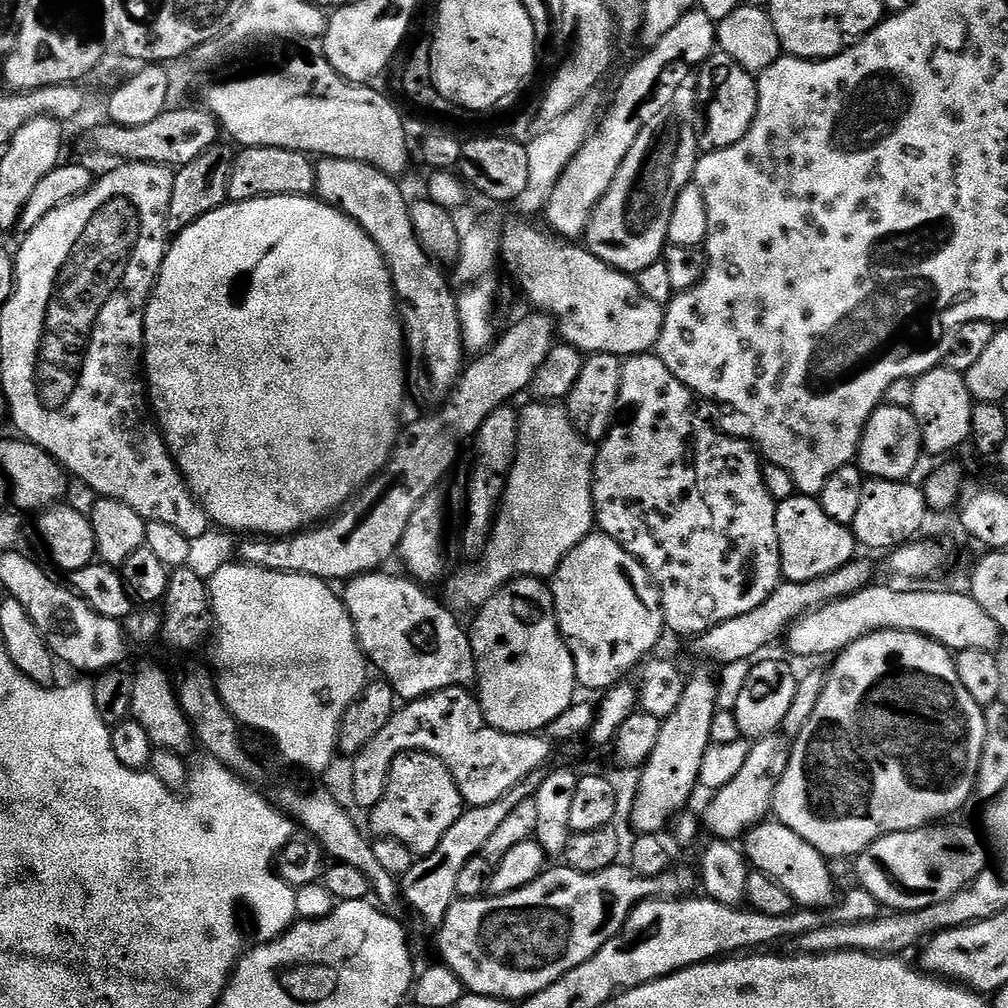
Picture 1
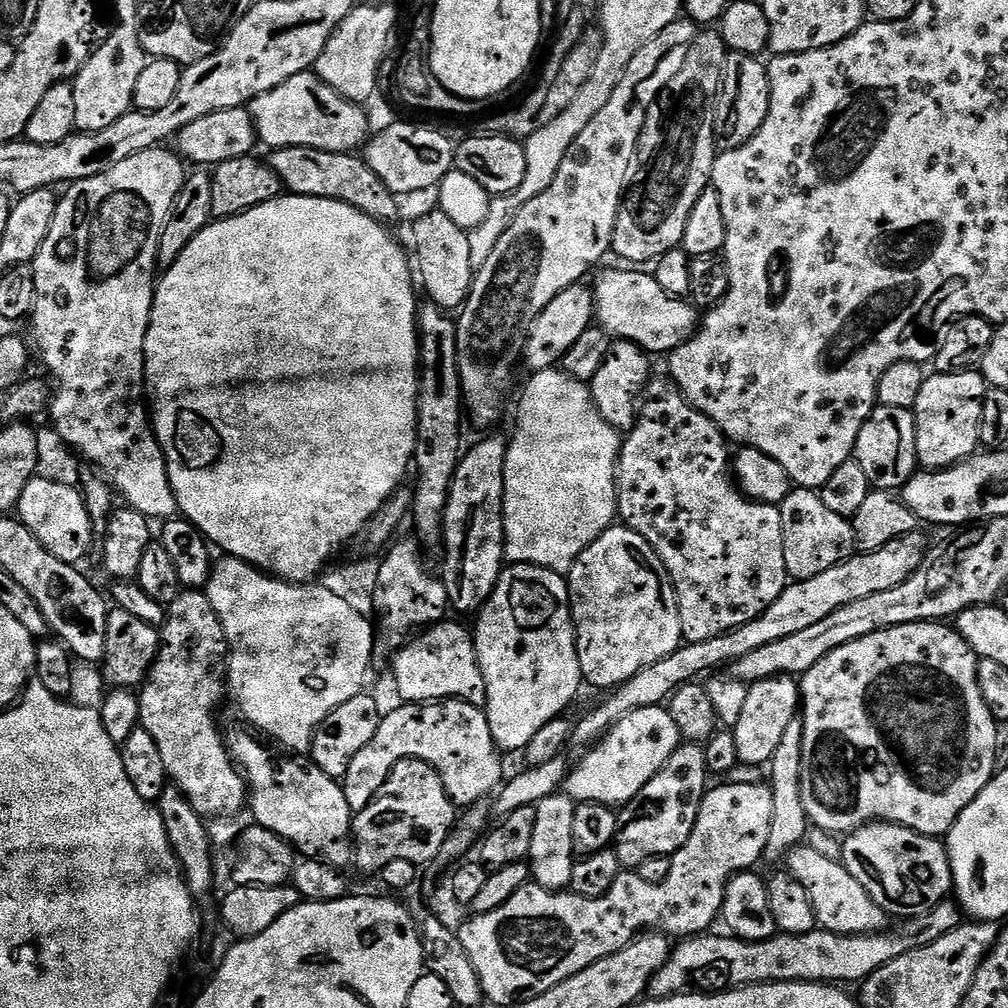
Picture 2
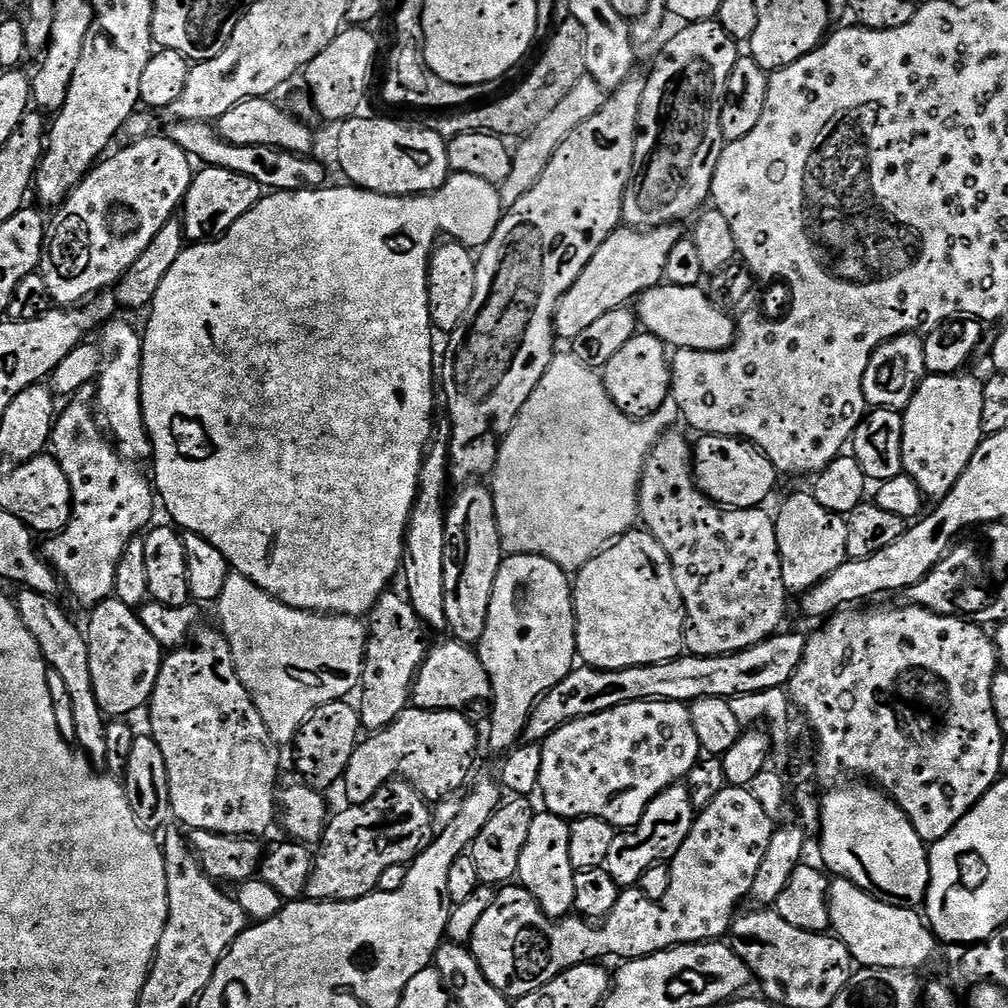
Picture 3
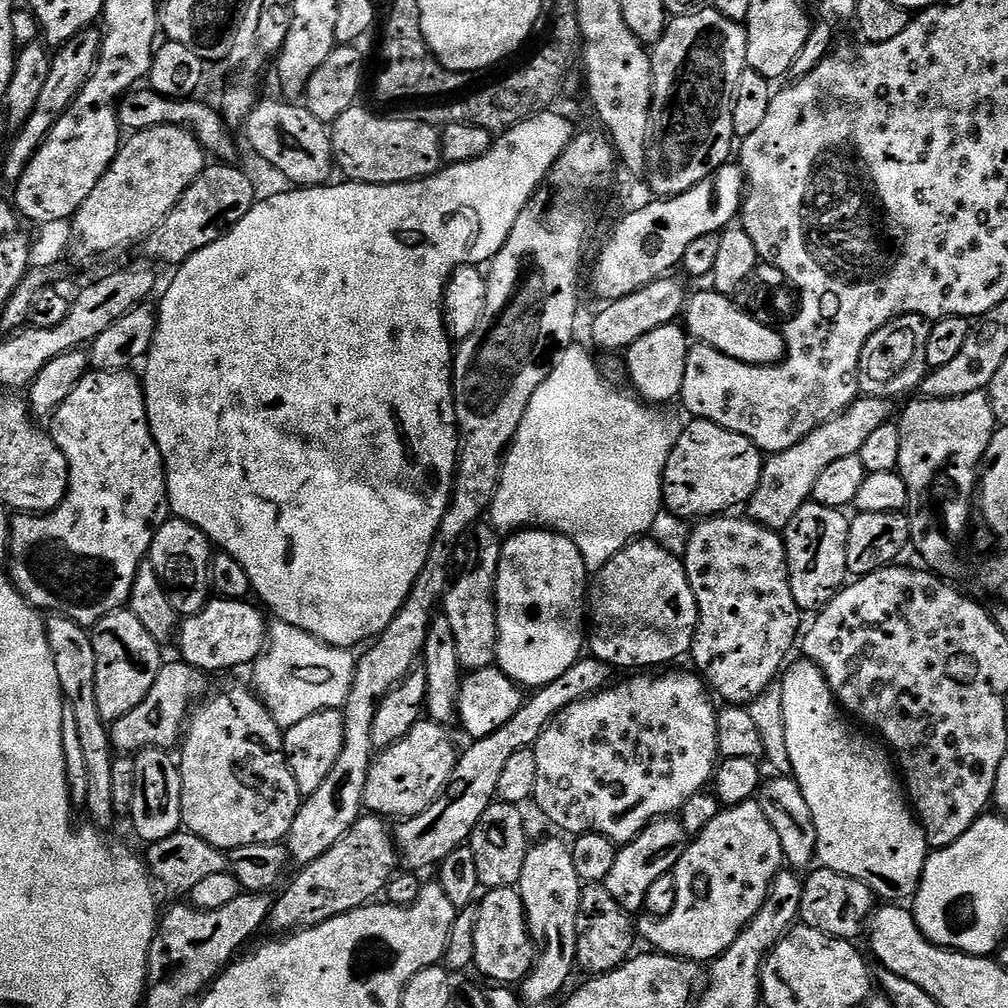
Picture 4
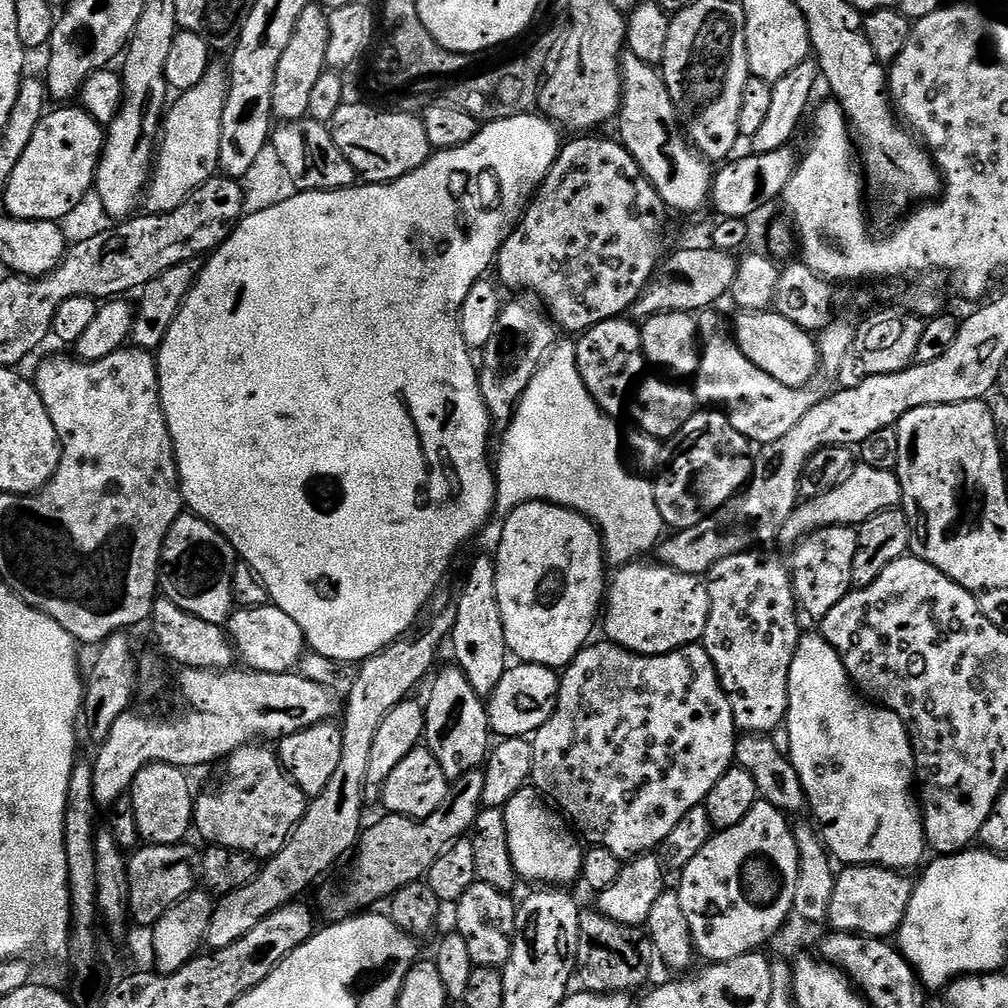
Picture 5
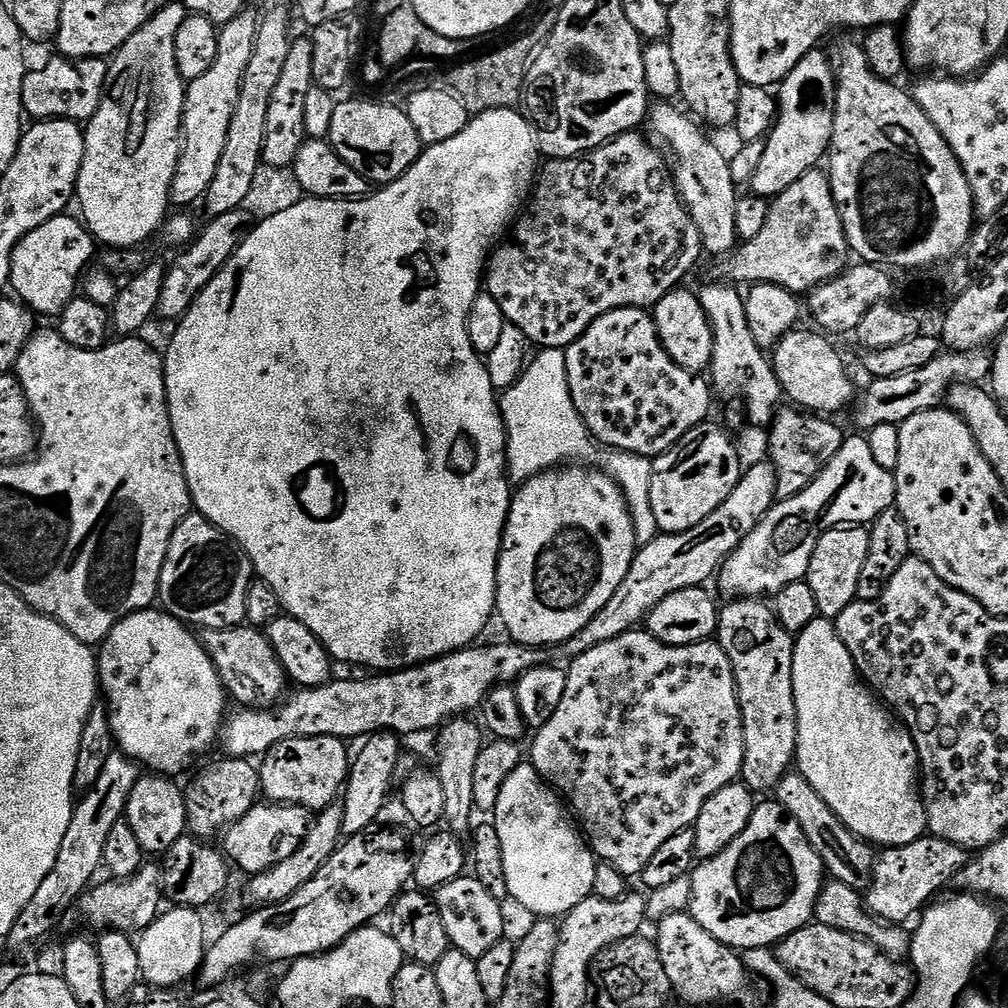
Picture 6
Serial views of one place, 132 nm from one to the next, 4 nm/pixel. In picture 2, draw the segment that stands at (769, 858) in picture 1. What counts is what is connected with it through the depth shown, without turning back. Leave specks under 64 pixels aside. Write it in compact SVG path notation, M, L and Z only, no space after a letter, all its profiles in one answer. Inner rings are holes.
M801 846L788 853L786 868L808 891L817 925L823 931L837 932L843 936L866 936L885 931L889 927L888 913L872 901L866 890L862 890L862 882L858 882L858 878L854 878L854 874L850 874L850 870L846 870L843 863L830 862L817 851Z

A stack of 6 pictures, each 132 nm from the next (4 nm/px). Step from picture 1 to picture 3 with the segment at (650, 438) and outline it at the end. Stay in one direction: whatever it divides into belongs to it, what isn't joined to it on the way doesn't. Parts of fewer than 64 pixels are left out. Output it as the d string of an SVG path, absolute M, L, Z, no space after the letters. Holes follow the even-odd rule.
M669 430L665 432L655 447L652 448L651 455L648 456L648 465L644 468L644 474L640 479L640 520L643 527L651 532L658 542L666 550L666 554L672 560L674 570L674 580L678 582L678 590L684 599L684 615L686 617L686 627L684 629L684 646L691 655L694 656L731 656L738 650L746 650L750 646L758 646L766 638L777 635L785 627L784 611L788 608L790 593L788 587L782 582L782 558L778 550L778 534L776 533L776 521L771 515L764 513L763 507L759 508L726 508L714 501L709 500L700 491L696 483L694 471L694 448L680 430Z

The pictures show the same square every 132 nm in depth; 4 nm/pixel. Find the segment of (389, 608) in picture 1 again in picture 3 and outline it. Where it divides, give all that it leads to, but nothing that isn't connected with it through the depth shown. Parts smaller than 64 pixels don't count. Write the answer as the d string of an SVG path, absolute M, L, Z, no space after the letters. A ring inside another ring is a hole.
M448 638L445 644L431 649L420 672L416 675L416 685L412 687L412 704L426 710L468 710L471 704L491 701L490 678L482 666L475 647L461 644L455 638Z

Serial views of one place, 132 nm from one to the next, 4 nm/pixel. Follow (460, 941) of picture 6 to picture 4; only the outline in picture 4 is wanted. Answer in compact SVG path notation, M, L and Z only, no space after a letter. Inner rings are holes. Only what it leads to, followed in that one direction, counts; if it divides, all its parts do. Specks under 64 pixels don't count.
M493 888L485 891L483 896L476 908L475 971L489 976L500 986L519 985L530 971L530 937L522 898L516 888Z

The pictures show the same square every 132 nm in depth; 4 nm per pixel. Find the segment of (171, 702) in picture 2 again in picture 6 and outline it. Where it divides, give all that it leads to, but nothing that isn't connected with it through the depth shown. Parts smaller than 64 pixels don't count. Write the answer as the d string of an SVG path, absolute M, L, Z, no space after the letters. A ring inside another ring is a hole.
M257 802L243 818L223 833L222 851L237 869L240 867L247 874L265 872L280 862L286 862L286 858L290 858L290 854L302 846L312 821L309 809L299 808L297 804Z

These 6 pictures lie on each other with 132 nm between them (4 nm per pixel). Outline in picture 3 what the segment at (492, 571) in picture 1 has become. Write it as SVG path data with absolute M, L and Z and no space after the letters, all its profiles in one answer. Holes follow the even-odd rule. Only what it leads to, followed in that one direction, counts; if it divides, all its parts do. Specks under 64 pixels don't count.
M568 350L561 351L553 356L546 374L542 374L542 382L538 382L534 394L530 394L530 398L526 398L526 406L522 406L510 434L500 445L500 457L496 463L496 471L490 477L502 550L509 556L534 554L535 556L550 558L563 572L569 574L579 572L582 566L586 566L586 562L590 562L590 558L594 558L599 552L603 552L609 544L637 527L640 520L640 479L644 474L644 468L648 465L648 456L651 455L652 448L663 438L665 432L677 427L680 419L678 402L671 398L653 416L643 418L627 416L625 412L618 410L618 406L610 398L601 373L597 369L586 367L578 357L573 356L571 351Z

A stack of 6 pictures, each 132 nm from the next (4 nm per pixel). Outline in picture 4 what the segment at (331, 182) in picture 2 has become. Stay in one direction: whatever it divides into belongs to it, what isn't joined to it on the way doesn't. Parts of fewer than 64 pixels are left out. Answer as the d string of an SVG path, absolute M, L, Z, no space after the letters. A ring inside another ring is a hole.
M137 86L118 101L116 117L121 129L127 130L129 133L150 130L154 126L162 126L163 124L186 128L196 136L198 143L204 147L205 153L212 155L213 152L216 155L213 157L217 161L232 162L237 159L235 157L236 140L232 137L235 136L233 129L229 128L223 116L213 105L211 108L210 105L203 104L200 98L175 100L169 96L158 94L150 86Z

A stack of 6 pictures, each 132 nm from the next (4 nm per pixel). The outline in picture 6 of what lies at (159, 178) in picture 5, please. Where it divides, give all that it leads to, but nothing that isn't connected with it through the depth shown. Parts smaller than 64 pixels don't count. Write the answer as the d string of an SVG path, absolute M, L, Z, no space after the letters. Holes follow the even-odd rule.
M249 10L223 24L218 32L218 54L214 58L214 66L206 70L202 78L194 78L187 85L180 161L178 170L174 170L172 183L171 203L177 209L187 209L192 206L188 204L196 204L199 200L201 203L208 195L210 182L214 182L218 161L226 147L226 134L230 134L230 122L238 106L242 78L246 74L246 66L250 66L250 54L254 54L257 21L257 13Z

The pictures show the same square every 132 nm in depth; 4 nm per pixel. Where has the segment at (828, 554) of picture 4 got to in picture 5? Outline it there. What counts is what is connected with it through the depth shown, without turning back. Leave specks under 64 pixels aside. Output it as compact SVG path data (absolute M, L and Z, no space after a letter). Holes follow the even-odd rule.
M852 526L819 528L795 545L793 552L796 553L790 559L792 590L796 594L799 611L813 616L813 621L823 620L834 606L838 606L838 602L842 602L842 598L853 591L854 550L858 550L856 533L857 529Z

